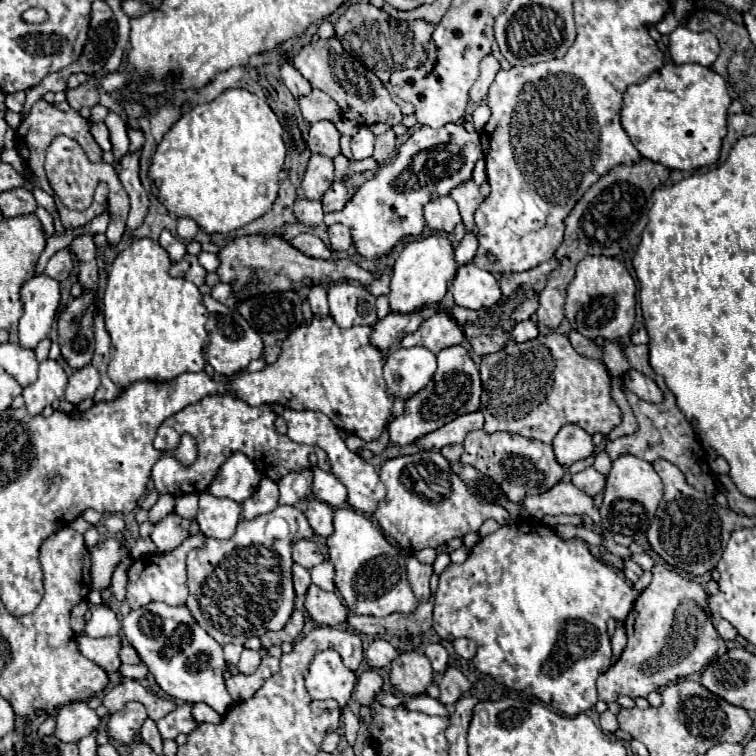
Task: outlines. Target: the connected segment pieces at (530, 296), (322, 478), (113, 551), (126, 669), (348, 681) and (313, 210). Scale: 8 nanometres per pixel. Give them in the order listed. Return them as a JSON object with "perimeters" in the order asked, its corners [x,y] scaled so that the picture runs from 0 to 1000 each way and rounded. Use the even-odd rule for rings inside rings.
{"perimeters":[[[[728,343],[722,348],[714,348],[712,353],[693,358],[693,361],[667,361],[661,369],[664,396],[656,401],[656,406],[640,409],[640,411],[619,411],[614,406],[598,406],[598,417],[611,430],[619,454],[624,456],[624,464],[632,470],[648,470],[661,464],[675,451],[675,438],[683,427],[701,422],[712,409],[712,390],[722,380],[722,372],[728,361],[738,353],[738,343]]],[[[410,602],[410,618],[415,626],[415,642],[413,642],[413,652],[418,660],[431,663],[434,668],[439,668],[442,673],[455,671],[458,668],[458,644],[434,623],[426,623],[421,618],[418,602]]],[[[143,713],[143,716],[122,724],[122,729],[119,729],[122,774],[127,779],[143,779],[146,776],[146,763],[148,763],[151,753],[167,737],[169,737],[169,729],[153,713]]],[[[161,880],[161,882],[159,882],[159,890],[161,890],[164,896],[188,901],[188,898],[193,898],[196,885],[193,885],[193,880]]],[[[442,858],[415,866],[415,872],[410,877],[410,890],[405,893],[405,911],[413,925],[442,925],[442,927],[447,927],[447,933],[458,933],[468,906],[471,906],[471,893],[455,882],[450,866]]],[[[394,263],[392,274],[389,274],[389,284],[392,290],[405,298],[405,300],[421,300],[429,292],[429,282],[426,282],[426,269],[423,266],[410,266],[410,263]]]]}

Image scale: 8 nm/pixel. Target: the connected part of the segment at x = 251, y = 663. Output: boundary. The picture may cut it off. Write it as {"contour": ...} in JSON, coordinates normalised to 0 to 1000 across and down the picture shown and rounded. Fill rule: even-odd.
{"contour":[[[323,858],[312,882],[315,882],[315,888],[317,888],[320,893],[333,893],[333,890],[341,885],[341,861]]]}

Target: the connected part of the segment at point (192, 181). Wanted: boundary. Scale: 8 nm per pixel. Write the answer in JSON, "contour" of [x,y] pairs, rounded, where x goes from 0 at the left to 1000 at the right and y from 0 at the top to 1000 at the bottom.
{"contour":[[[302,118],[280,134],[254,142],[225,168],[206,194],[196,231],[225,284],[257,290],[272,308],[304,308],[347,287],[360,274],[368,258],[368,229],[376,221],[376,208],[373,165],[354,136],[325,118]]]}

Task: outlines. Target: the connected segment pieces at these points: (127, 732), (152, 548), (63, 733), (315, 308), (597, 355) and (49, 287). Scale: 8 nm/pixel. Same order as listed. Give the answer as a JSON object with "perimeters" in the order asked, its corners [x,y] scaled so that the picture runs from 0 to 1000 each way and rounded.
{"perimeters":[[[[172,927],[161,940],[148,943],[143,951],[143,972],[159,985],[175,985],[183,978],[185,956],[193,951],[193,935],[183,927]]],[[[183,713],[180,721],[177,721],[175,729],[172,729],[172,734],[175,734],[177,739],[185,739],[188,734],[204,734],[204,731],[206,731],[206,721],[204,721],[198,713]]],[[[111,927],[82,933],[74,943],[71,972],[85,983],[101,983],[108,975],[119,972],[130,964],[132,951],[124,938],[119,938]]],[[[415,377],[410,382],[410,390],[407,390],[407,401],[410,401],[410,409],[418,419],[434,419],[434,398],[431,398],[431,385],[423,380],[423,377]]],[[[757,438],[754,443],[754,454],[759,456],[759,462],[772,470],[772,472],[780,472],[780,475],[796,475],[796,462],[791,462],[780,448],[770,446],[765,438]]],[[[48,364],[29,380],[32,417],[24,430],[26,456],[34,462],[48,462],[48,456],[63,446],[66,433],[74,422],[79,403],[79,377],[63,364]]]]}

